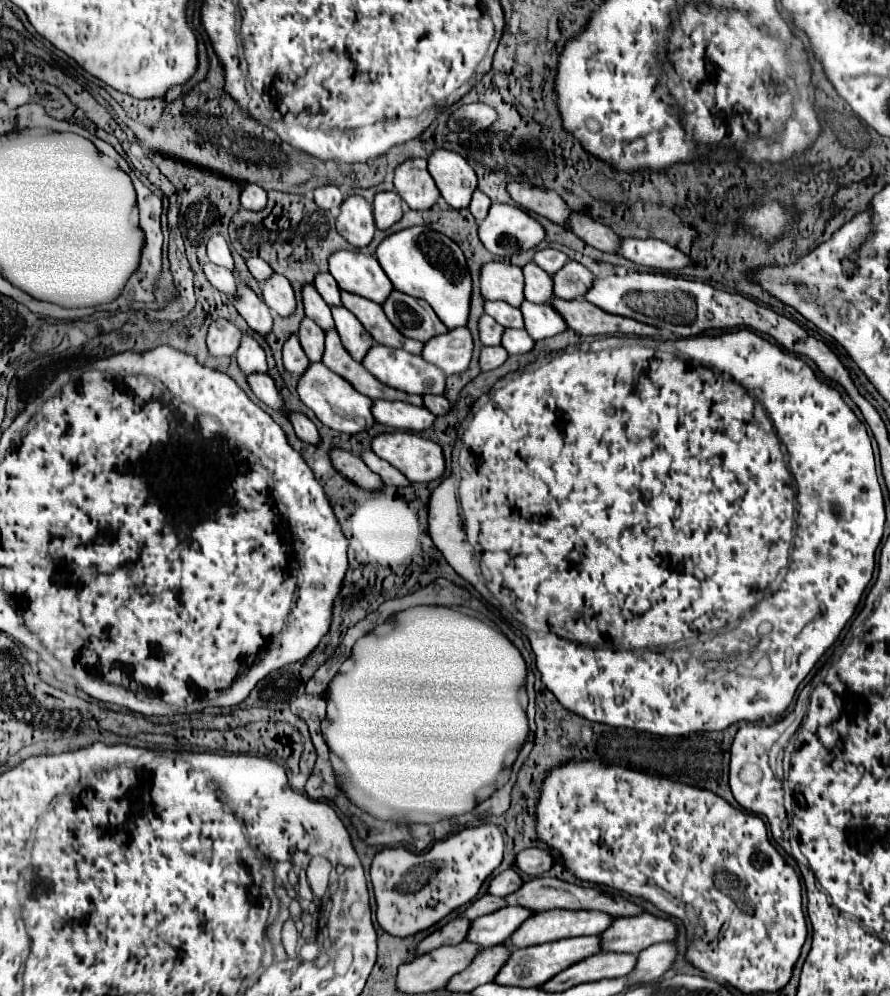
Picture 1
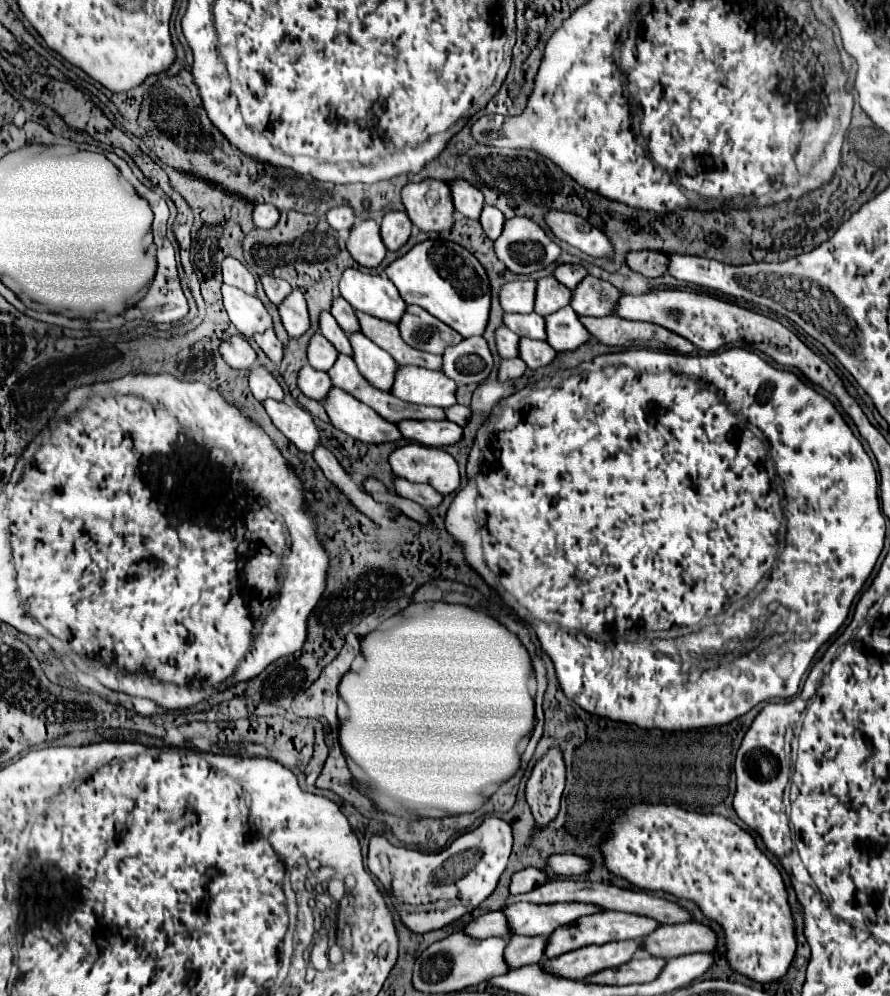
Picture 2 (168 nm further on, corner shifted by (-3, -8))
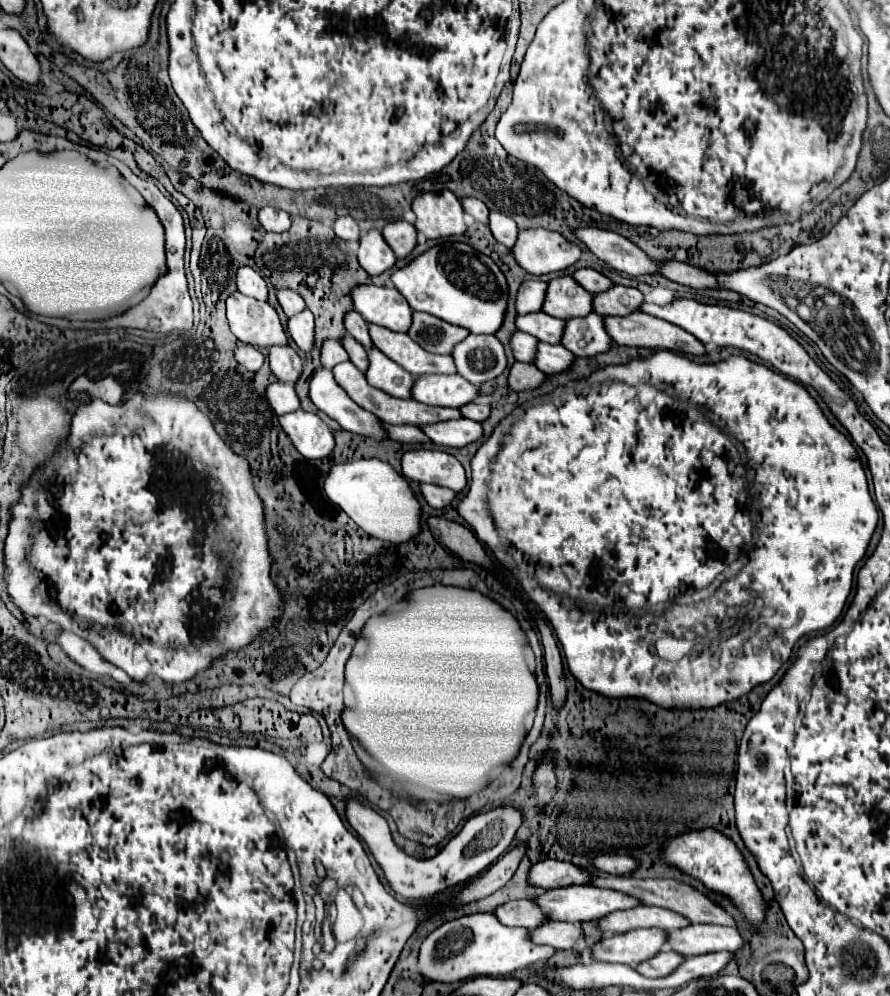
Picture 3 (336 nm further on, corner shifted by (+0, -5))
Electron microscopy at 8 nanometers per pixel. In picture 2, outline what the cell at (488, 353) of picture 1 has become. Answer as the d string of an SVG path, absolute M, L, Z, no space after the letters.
M518 357L514 359L502 359L500 361L500 369L498 369L498 379L506 381L506 379L518 379L522 377L526 371L526 363Z

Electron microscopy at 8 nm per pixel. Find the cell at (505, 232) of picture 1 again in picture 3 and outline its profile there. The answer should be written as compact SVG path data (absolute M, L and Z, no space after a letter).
M543 228L521 230L517 246L511 252L519 266L535 276L561 272L573 266L583 254L577 244L567 242L559 232Z

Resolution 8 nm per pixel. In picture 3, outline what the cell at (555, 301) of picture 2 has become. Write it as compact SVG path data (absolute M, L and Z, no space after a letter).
M571 276L553 278L549 282L543 312L561 320L585 318L593 312L593 294L579 286Z

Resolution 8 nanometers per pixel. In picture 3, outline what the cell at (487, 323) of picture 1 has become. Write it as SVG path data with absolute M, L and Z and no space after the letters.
M515 332L511 336L511 348L513 348L513 356L517 360L523 360L523 362L531 362L533 364L533 358L535 358L535 352L537 352L537 344L539 340L525 334L525 332Z

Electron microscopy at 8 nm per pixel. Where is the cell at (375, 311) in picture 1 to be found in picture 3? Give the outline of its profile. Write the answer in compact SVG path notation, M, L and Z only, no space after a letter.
M369 324L369 334L373 344L401 368L411 372L413 376L419 374L455 374L453 356L437 356L413 342L407 334L395 334L387 328Z

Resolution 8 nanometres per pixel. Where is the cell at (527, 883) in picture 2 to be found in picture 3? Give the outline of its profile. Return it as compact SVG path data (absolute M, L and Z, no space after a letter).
M559 860L537 862L529 872L529 882L545 890L565 888L573 884L589 884L589 878L591 874L587 870L571 862L559 862Z

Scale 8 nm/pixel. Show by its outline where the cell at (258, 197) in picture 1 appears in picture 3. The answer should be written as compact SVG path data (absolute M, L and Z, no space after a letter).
M265 206L259 210L259 222L267 232L285 232L291 226L291 216L279 208Z

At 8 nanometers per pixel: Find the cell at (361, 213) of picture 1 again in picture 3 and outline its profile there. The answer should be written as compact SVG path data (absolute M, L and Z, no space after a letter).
M369 230L365 236L361 236L357 258L359 258L361 268L367 270L367 274L371 274L371 276L383 274L397 260L379 230Z

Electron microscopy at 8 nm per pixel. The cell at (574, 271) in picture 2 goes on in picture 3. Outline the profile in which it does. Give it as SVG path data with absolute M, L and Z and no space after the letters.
M581 268L581 270L577 270L577 272L573 274L573 278L575 278L581 286L585 286L585 290L589 290L591 294L601 294L601 292L605 292L605 290L609 290L609 288L613 286L613 282L611 282L607 276L599 274L597 270L591 270L591 268Z

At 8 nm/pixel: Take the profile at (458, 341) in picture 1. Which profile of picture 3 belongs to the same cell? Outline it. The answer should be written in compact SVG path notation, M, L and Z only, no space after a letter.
M469 334L453 350L457 372L471 384L495 380L507 368L503 344L493 334Z

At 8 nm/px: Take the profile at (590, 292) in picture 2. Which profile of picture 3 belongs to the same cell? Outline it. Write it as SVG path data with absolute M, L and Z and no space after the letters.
M613 286L609 292L597 294L593 300L595 312L605 316L629 316L641 310L643 294L637 288Z

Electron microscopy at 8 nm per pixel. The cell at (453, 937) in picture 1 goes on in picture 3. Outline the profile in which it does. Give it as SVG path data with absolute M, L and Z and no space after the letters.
M511 900L499 906L495 914L505 926L525 926L529 930L535 930L535 926L541 926L549 920L545 910L541 910L535 900Z

